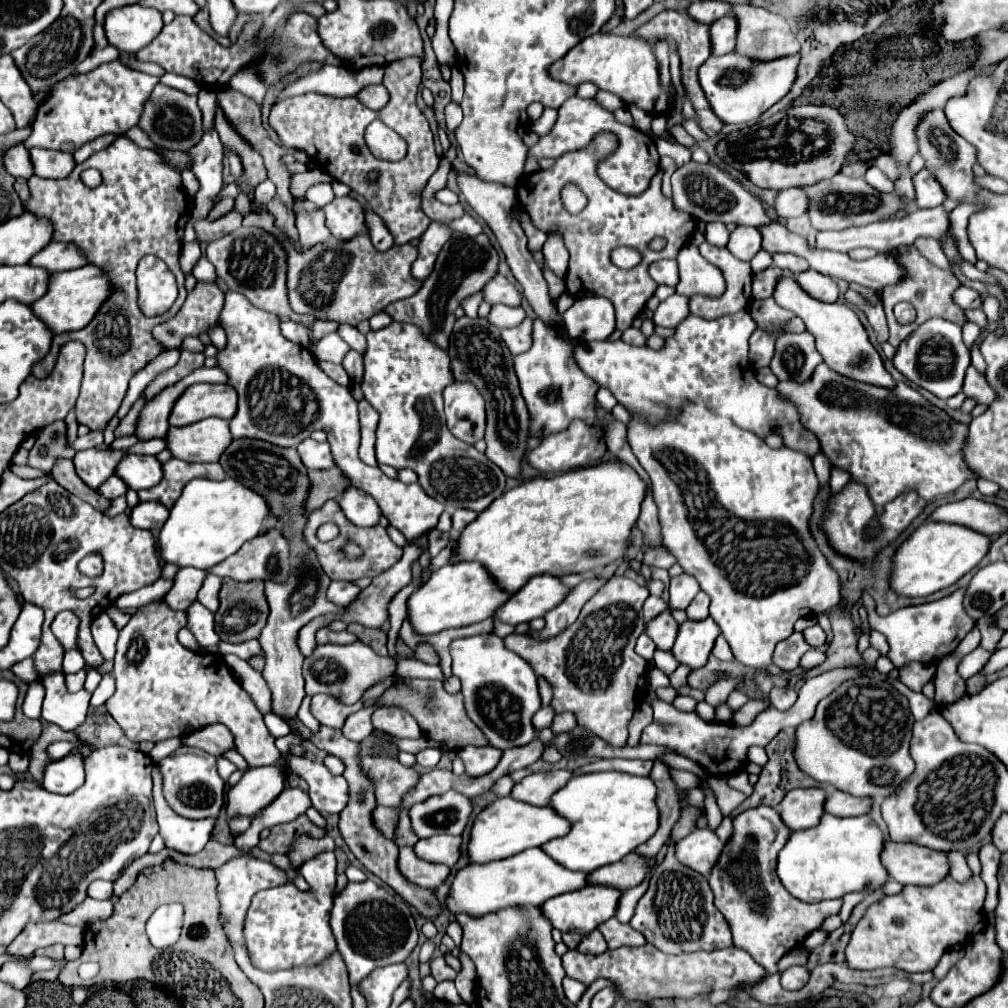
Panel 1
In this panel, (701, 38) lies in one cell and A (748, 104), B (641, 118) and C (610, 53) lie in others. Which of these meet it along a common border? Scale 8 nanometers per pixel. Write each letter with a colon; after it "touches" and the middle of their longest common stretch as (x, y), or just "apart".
A: touches (704, 93)
B: apart
C: touches (643, 37)

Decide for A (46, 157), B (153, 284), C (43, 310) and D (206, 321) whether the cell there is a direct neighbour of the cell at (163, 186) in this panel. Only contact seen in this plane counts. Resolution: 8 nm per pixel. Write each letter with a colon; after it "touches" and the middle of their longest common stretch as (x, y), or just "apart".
A: touches (56, 178)
B: touches (138, 289)
C: touches (99, 306)
D: touches (166, 321)

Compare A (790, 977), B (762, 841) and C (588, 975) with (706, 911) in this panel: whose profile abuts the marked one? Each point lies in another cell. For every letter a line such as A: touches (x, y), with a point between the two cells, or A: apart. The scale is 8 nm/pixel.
A: apart
B: touches (719, 910)
C: touches (686, 952)

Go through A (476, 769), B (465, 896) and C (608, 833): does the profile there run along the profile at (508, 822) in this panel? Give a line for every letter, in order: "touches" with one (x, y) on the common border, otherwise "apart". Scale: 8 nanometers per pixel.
A: apart
B: touches (506, 857)
C: touches (563, 817)

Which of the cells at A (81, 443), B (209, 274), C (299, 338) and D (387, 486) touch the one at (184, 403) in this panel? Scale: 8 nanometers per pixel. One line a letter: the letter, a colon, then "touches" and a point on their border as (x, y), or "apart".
A: apart
B: apart
C: apart
D: touches (237, 397)

